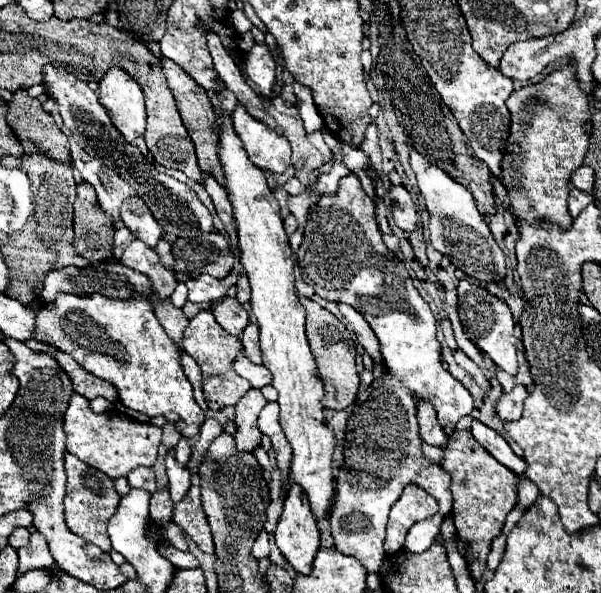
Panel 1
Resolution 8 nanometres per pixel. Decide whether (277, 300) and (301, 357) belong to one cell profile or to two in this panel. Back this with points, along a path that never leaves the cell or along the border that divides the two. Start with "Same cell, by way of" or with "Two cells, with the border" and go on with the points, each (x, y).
Same cell, by way of (273, 330)

